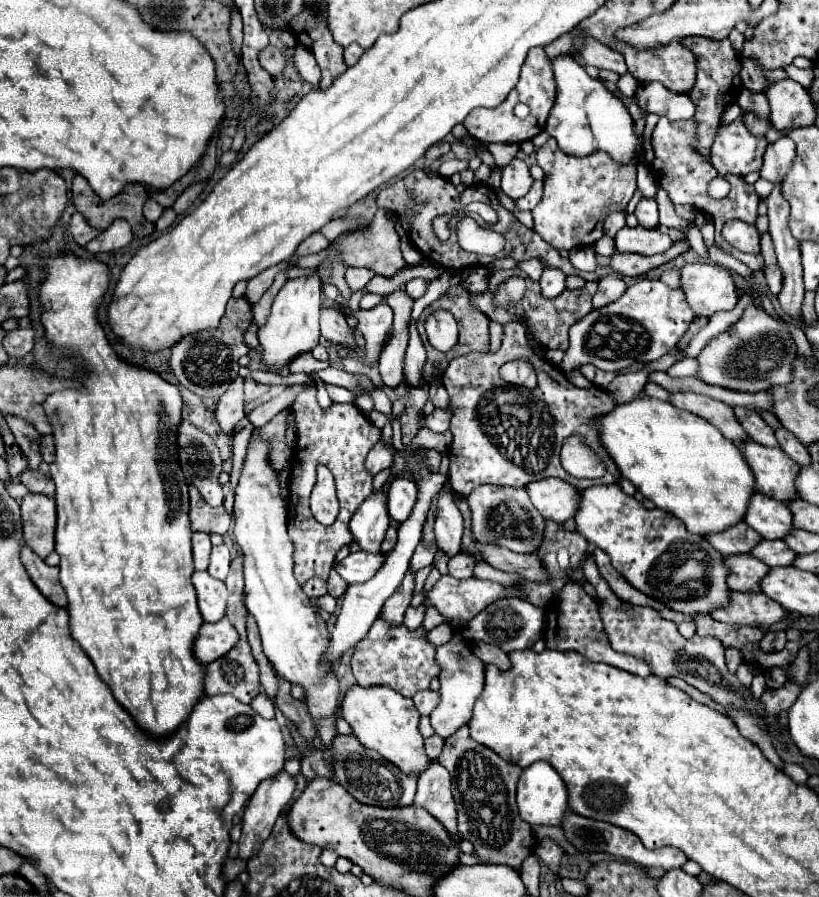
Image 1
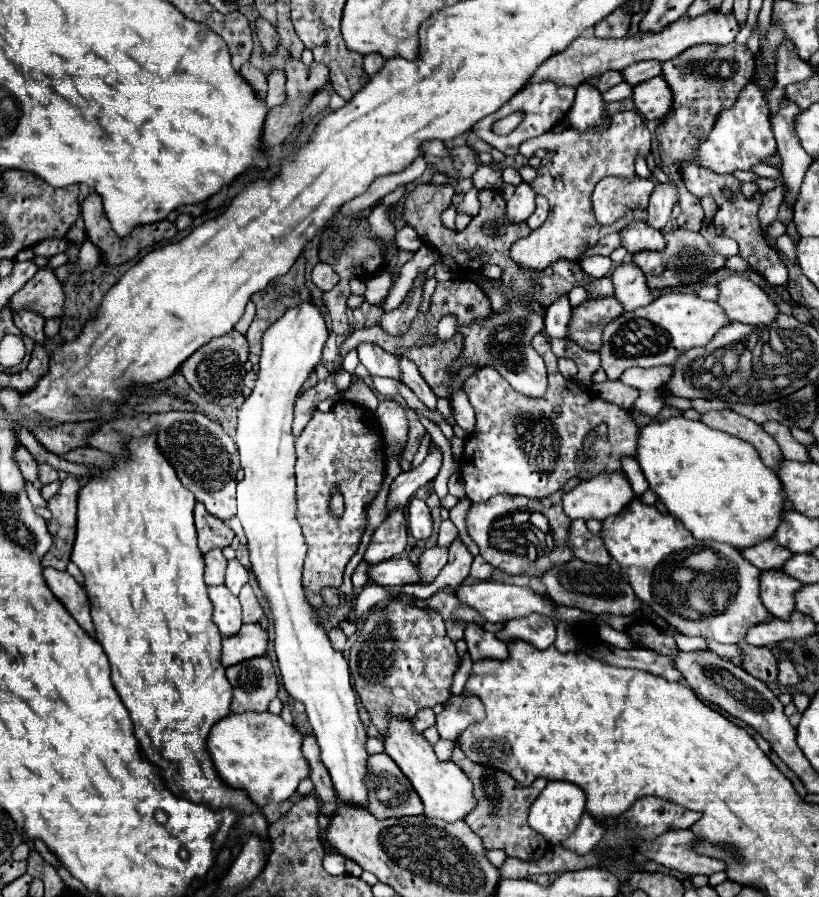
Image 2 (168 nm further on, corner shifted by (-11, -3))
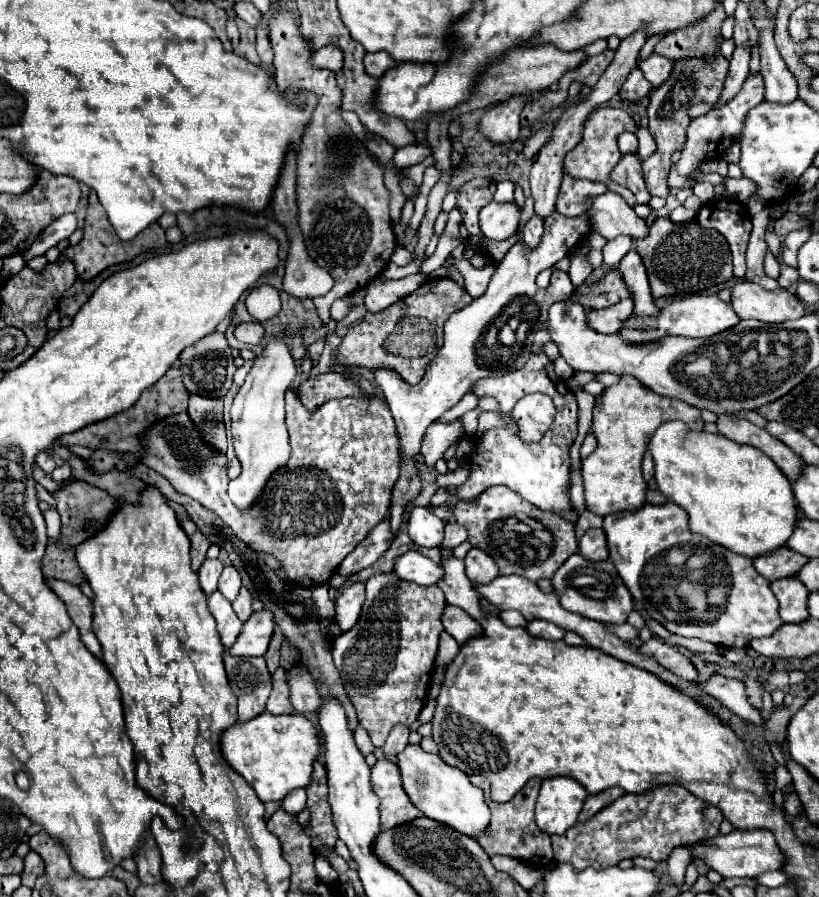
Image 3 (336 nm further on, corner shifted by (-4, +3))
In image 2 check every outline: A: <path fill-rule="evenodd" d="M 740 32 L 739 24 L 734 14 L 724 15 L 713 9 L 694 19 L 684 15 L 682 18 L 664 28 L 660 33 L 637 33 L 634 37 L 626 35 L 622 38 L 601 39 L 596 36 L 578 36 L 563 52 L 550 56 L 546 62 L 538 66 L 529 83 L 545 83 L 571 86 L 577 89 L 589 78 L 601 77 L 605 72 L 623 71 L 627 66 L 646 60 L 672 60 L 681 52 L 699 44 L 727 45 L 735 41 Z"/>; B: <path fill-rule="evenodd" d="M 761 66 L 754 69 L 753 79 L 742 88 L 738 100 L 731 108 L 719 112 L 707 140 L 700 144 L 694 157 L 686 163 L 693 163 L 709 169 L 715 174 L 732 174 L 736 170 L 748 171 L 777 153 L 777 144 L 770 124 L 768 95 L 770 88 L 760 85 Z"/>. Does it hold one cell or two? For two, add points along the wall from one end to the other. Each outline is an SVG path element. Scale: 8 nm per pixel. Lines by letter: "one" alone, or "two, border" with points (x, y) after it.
A: one
B: one

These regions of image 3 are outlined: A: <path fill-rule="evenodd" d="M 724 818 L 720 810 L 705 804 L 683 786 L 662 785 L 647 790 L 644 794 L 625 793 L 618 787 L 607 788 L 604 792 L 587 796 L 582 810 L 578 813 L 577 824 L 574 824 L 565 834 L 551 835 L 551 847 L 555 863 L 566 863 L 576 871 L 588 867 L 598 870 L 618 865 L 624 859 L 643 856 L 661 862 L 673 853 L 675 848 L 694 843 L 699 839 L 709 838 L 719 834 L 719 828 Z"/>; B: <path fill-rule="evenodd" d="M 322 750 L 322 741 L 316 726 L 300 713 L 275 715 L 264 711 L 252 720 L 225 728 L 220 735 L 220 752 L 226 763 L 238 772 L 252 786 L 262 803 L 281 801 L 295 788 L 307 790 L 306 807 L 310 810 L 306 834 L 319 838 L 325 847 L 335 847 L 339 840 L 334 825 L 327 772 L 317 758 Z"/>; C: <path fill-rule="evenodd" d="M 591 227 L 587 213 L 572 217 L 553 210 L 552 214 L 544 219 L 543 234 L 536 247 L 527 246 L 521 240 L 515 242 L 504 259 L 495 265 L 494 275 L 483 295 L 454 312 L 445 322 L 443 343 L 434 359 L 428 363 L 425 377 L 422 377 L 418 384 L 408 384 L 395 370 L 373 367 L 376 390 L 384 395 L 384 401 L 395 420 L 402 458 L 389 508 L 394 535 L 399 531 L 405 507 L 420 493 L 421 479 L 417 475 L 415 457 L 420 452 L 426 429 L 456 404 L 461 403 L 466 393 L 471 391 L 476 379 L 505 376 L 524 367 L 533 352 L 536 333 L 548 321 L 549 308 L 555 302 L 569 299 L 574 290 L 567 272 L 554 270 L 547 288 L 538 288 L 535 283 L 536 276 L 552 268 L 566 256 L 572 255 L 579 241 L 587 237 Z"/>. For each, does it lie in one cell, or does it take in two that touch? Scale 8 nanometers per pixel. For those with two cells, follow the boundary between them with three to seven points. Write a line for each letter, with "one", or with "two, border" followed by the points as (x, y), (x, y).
A: two, border (624, 794), (597, 811), (586, 821), (577, 822)
B: two, border (316, 758), (312, 762), (310, 780), (304, 788)
C: one

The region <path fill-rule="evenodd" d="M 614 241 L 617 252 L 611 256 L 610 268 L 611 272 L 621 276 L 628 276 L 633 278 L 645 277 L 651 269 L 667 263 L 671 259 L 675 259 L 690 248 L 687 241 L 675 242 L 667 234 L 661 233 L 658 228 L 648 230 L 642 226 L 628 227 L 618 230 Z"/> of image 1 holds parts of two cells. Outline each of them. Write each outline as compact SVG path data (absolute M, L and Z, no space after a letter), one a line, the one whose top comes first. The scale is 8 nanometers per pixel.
M624 226L613 238L617 253L635 253L645 256L664 253L675 243L658 228L648 230L642 226L632 228Z
M687 241L675 242L668 251L652 256L638 255L635 253L614 253L610 259L611 272L621 276L628 276L633 278L645 277L651 269L667 263L671 259L675 259L690 248Z

